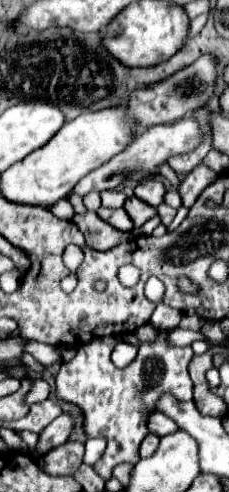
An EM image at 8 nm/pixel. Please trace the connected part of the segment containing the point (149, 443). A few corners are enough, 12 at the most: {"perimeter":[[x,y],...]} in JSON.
{"perimeter":[[150,434],[142,440],[140,458],[148,458],[158,448],[158,436]]}

